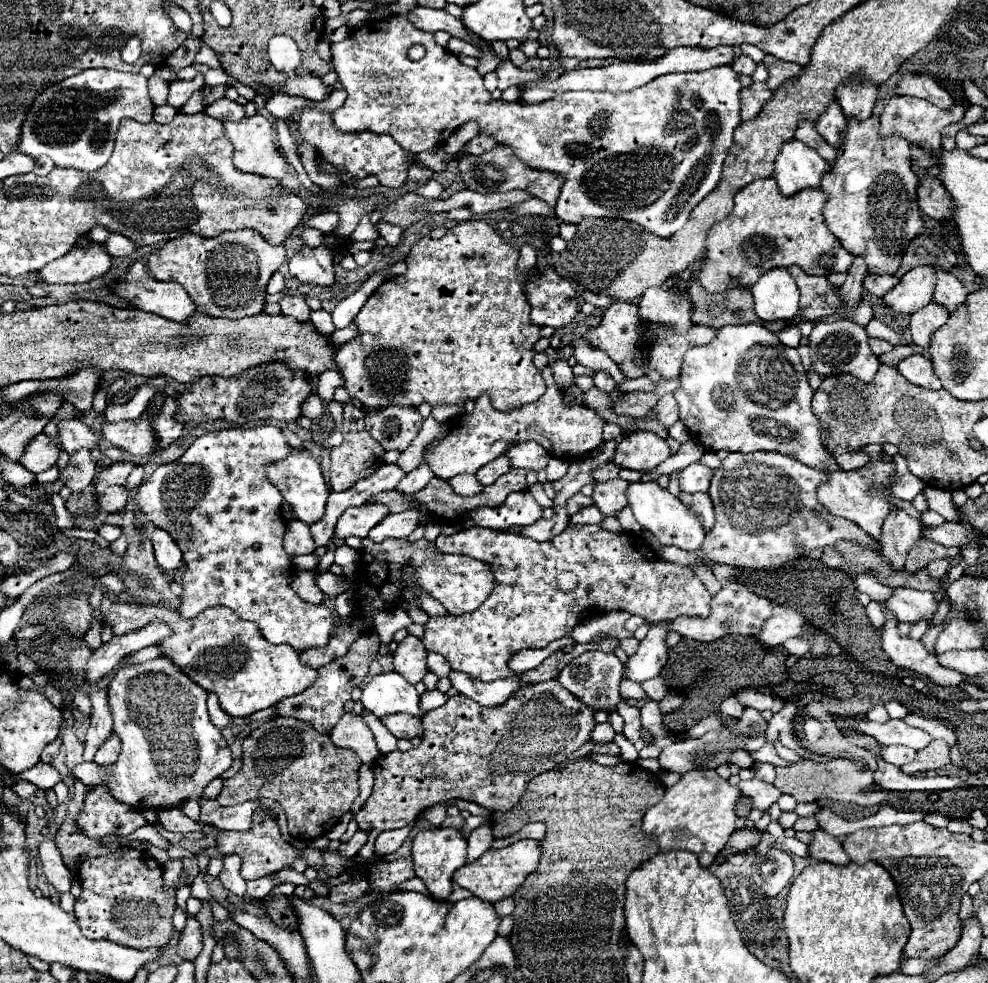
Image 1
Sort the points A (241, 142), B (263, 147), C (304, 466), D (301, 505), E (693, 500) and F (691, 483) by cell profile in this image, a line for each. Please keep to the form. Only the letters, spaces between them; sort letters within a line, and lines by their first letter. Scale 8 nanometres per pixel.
A B
C D
E
F

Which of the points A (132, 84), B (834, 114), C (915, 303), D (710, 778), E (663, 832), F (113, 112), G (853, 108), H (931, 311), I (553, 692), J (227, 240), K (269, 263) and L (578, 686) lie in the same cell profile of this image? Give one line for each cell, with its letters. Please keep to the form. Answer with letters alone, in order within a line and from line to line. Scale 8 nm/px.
A F
B
C
D E
G
H
I
J K
L

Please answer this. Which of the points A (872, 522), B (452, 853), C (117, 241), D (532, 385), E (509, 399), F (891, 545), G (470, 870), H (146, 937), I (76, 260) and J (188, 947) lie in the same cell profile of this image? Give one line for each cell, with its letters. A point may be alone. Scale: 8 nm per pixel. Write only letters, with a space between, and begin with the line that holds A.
A
B
C
D E
F
G
H
I
J

